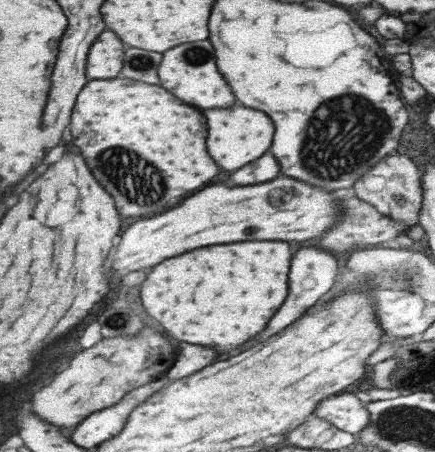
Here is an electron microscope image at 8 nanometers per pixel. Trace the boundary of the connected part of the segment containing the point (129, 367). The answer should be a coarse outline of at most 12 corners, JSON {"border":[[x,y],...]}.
{"border":[[143,327],[101,339],[35,392],[33,414],[75,427],[173,363]]}

